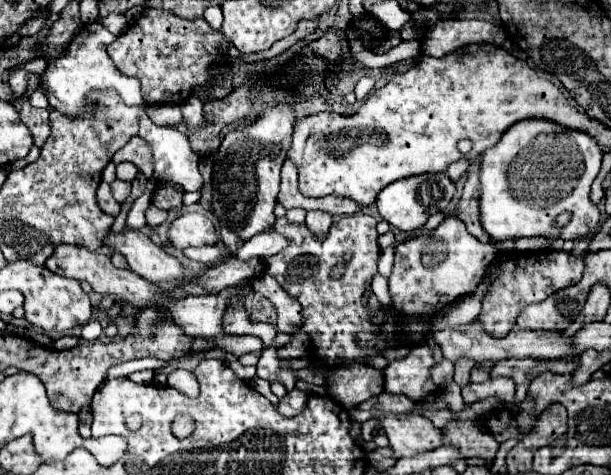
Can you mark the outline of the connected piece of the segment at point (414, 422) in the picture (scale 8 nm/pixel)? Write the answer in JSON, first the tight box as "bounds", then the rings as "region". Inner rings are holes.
{"bounds":[379,414,443,458],"region":[[[389,414],[379,420],[379,426],[383,426],[389,444],[395,452],[395,458],[417,456],[435,450],[443,444],[441,430],[435,428],[425,416]]]}

